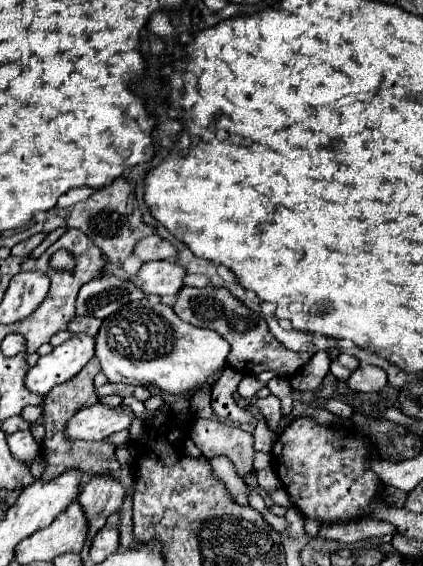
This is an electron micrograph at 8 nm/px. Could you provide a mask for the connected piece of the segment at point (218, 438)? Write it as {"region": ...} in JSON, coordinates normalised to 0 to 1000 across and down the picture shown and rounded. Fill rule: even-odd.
{"region":[[[463,739],[447,758],[444,772],[478,795],[487,809],[539,806],[558,827],[558,837],[572,845],[596,834],[600,813],[600,770],[539,753],[513,740]]]}

